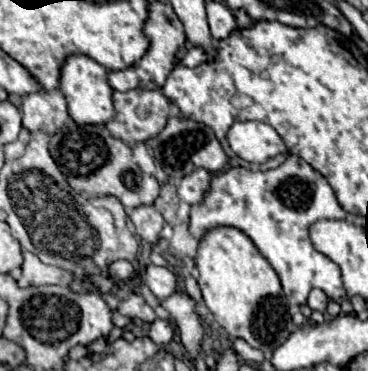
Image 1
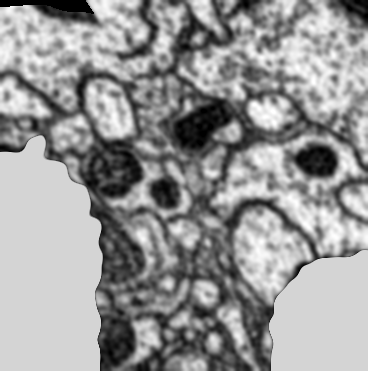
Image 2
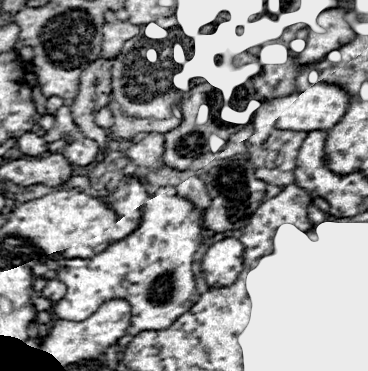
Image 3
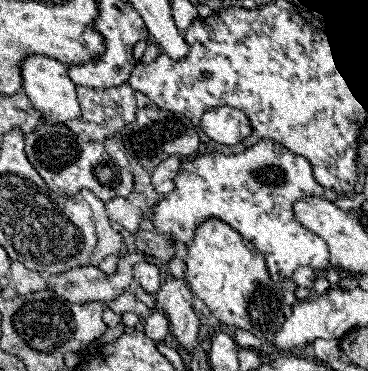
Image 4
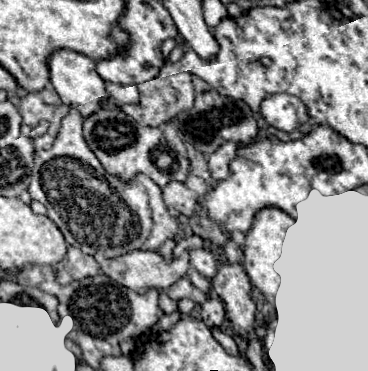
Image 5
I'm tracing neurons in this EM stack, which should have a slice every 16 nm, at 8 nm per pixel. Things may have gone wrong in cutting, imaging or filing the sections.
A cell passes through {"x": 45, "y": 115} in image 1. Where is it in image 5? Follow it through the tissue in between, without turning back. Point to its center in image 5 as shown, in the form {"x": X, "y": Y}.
{"x": 44, "y": 105}

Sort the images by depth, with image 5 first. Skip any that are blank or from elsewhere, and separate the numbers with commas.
5, 4, 3, 2, 1

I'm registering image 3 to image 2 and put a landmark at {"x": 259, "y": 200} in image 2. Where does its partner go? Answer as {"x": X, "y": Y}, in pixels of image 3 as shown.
{"x": 144, "y": 222}

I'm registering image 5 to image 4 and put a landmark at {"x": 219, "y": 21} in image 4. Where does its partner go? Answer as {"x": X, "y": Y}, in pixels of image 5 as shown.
{"x": 248, "y": 19}

